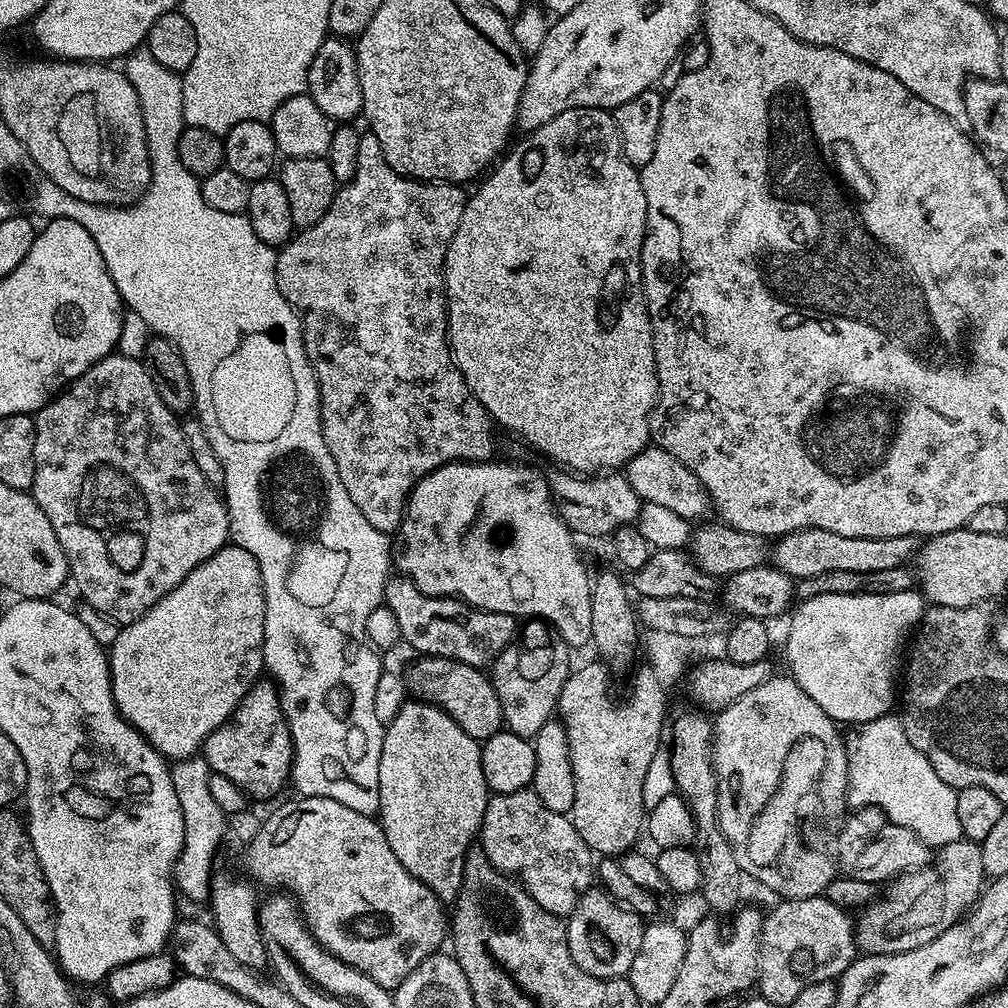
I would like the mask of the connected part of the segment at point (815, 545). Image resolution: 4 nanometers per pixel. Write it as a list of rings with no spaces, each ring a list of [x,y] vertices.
[[[803,528],[779,537],[771,545],[770,560],[775,568],[797,581],[805,580],[830,570],[894,570],[905,567],[917,555],[918,540],[915,536],[898,538],[846,538],[846,534],[830,534],[830,530]]]

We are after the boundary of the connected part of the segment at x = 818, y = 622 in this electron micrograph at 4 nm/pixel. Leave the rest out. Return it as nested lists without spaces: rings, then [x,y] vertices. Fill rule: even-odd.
[[[909,590],[906,592],[895,592],[894,594],[870,594],[863,592],[862,594],[822,594],[815,596],[809,600],[803,601],[791,613],[792,625],[788,628],[788,668],[793,680],[798,682],[798,686],[802,686],[802,690],[806,690],[806,694],[810,694],[810,698],[814,698],[814,702],[818,702],[818,706],[822,706],[822,710],[826,710],[826,714],[831,720],[836,721],[837,725],[852,724],[851,726],[859,726],[866,722],[874,722],[878,718],[889,715],[893,711],[892,703],[898,700],[898,677],[902,672],[902,656],[900,660],[900,651],[904,648],[904,639],[913,635],[914,629],[924,619],[926,611],[926,601],[919,591]]]

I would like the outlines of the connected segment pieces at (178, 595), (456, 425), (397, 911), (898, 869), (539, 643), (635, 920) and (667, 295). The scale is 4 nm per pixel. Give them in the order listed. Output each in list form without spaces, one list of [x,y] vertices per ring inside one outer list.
[[[229,543],[222,550],[218,550],[206,562],[202,562],[170,594],[166,594],[155,604],[146,614],[142,614],[134,623],[125,624],[121,627],[118,638],[110,646],[108,658],[108,668],[112,671],[112,693],[116,709],[120,715],[128,721],[132,727],[148,739],[150,746],[154,746],[160,751],[160,755],[169,761],[175,762],[185,760],[197,755],[204,747],[204,740],[218,726],[222,726],[226,721],[231,720],[232,712],[246,698],[246,694],[256,685],[256,681],[261,679],[265,671],[264,666],[264,619],[266,618],[266,606],[264,605],[264,587],[262,586],[262,570],[258,570],[258,562],[250,550],[242,550],[239,546]]]
[[[371,130],[361,131],[354,178],[337,187],[336,196],[330,202],[330,210],[326,210],[323,218],[314,222],[314,226],[299,229],[276,254],[278,290],[284,295],[286,302],[290,302],[296,309],[304,329],[304,353],[308,355],[308,361],[316,375],[316,385],[320,388],[322,438],[326,438],[326,447],[334,457],[334,466],[338,466],[338,478],[342,478],[346,494],[350,494],[354,506],[362,510],[366,522],[370,522],[374,530],[389,534],[399,529],[404,518],[404,507],[408,505],[408,495],[418,481],[426,478],[426,474],[453,464],[456,460],[480,462],[491,460],[494,456],[494,421],[456,369],[456,363],[452,361],[452,351],[448,349],[448,298],[444,290],[444,259],[450,246],[450,238],[454,238],[454,230],[458,230],[458,222],[462,222],[462,210],[466,203],[464,191],[459,184],[425,182],[398,175],[390,162],[386,162],[382,146],[378,146],[378,138],[374,138]]]
[[[305,796],[295,798],[289,804],[281,806],[277,812],[269,814],[268,818],[263,821],[258,836],[246,846],[248,857],[245,858],[244,864],[248,867],[247,875],[251,877],[257,885],[265,884],[268,890],[283,890],[291,894],[299,909],[300,915],[304,918],[304,923],[308,926],[308,931],[312,933],[314,939],[326,949],[331,956],[336,956],[342,962],[346,962],[352,968],[357,968],[362,974],[366,974],[378,986],[395,990],[413,970],[421,964],[432,953],[441,951],[443,942],[450,932],[450,920],[446,915],[446,908],[442,905],[441,897],[436,896],[425,886],[421,880],[414,878],[398,858],[394,858],[394,850],[390,850],[390,842],[386,842],[386,834],[380,828],[379,819],[358,814],[358,810],[350,810],[350,806],[342,806],[342,802],[334,802],[334,798],[322,798],[321,796]]]
[[[861,808],[852,815],[856,816],[849,815],[843,821],[844,829],[840,832],[838,868],[845,877],[880,886],[906,872],[929,867],[930,849],[922,838],[918,838],[918,834],[906,830],[906,826],[890,823],[887,814],[878,808]]]
[[[535,618],[519,629],[518,639],[509,644],[490,668],[490,679],[504,715],[503,727],[525,738],[535,738],[538,730],[553,719],[560,703],[562,686],[568,681],[570,645],[551,624]]]
[[[593,886],[582,894],[578,906],[574,906],[574,910],[566,917],[570,958],[574,958],[576,965],[591,976],[603,980],[627,977],[638,955],[638,946],[642,946],[645,927],[645,921],[635,912],[612,899],[603,887]]]
[[[647,207],[640,269],[643,271],[644,295],[652,327],[672,316],[672,308],[676,308],[676,296],[684,296],[684,284],[688,284],[688,276],[692,276],[692,268],[688,268],[688,256],[684,256],[683,239],[684,235],[676,220],[665,215],[664,211]]]

